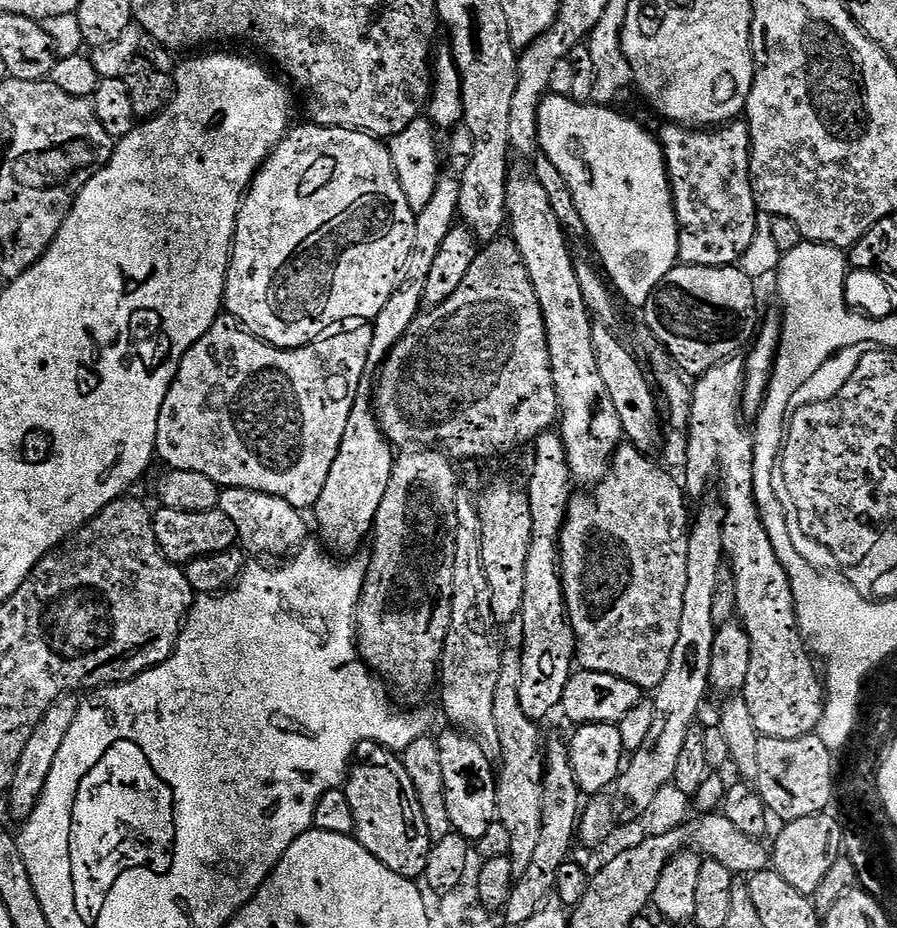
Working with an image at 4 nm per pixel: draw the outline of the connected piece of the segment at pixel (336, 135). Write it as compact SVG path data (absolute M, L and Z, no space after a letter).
M304 122L301 128L293 127L288 135L282 138L282 142L278 142L278 146L256 172L252 185L240 203L236 233L232 239L232 257L228 263L228 277L224 283L223 307L227 315L251 336L256 336L265 344L273 344L275 348L304 348L312 341L331 333L337 326L344 326L349 322L371 322L376 319L382 306L390 302L394 290L400 285L404 267L410 258L410 250L414 246L415 225L416 213L413 212L410 202L406 202L406 194L396 177L392 154L385 141L377 140L375 136L365 132L323 128L311 122Z

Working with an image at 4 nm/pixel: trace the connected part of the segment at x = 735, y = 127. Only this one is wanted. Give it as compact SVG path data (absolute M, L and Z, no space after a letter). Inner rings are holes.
M737 118L715 130L693 130L671 122L663 126L665 128L658 132L658 139L664 149L668 181L672 187L672 205L676 211L676 224L680 227L679 263L711 268L739 265L746 250L750 250L750 242L754 242L758 215L750 178L752 139L747 123Z

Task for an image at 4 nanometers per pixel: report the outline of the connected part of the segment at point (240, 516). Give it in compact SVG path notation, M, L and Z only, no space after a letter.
M225 488L220 493L218 508L219 511L226 514L226 518L230 518L230 522L234 522L234 530L236 531L239 547L249 557L264 558L260 556L269 556L270 559L276 560L272 562L280 562L285 558L295 556L301 548L309 543L308 524L304 521L305 513L301 509L290 506L288 502L277 496L270 496L261 492L251 492L245 488Z

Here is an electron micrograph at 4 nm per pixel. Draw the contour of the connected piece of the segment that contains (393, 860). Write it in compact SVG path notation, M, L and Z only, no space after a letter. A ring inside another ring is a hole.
M372 750L359 764L351 765L348 779L342 790L350 798L350 810L354 810L355 839L360 841L378 862L385 864L394 874L409 878L423 877L428 851L434 841L426 830L426 818L422 818L422 806L418 806L418 794L414 794L414 782L406 774L403 759L391 750Z

